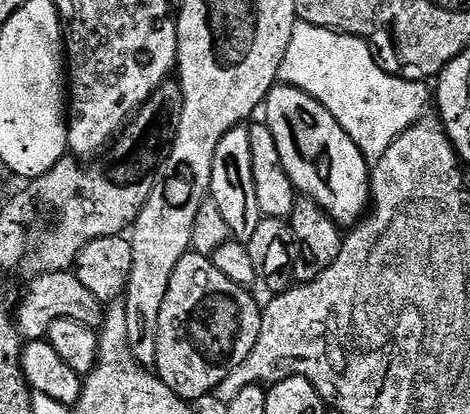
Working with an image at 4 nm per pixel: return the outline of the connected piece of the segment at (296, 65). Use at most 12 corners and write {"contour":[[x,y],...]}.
{"contour":[[297,20],[279,80],[369,163],[430,105],[367,40]]}

